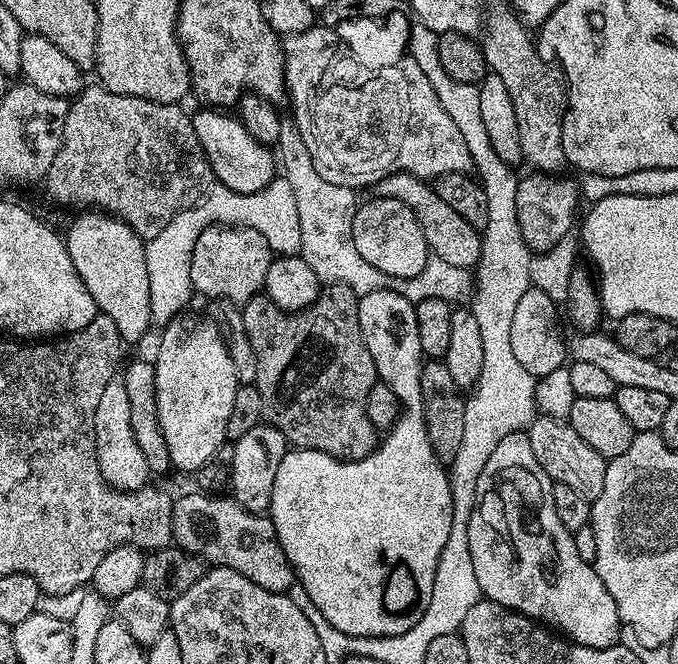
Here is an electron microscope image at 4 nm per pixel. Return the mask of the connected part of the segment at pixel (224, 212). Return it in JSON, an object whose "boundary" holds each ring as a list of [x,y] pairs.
{"boundary":[[[285,178],[271,180],[265,188],[254,194],[238,194],[223,186],[213,187],[199,204],[193,206],[193,208],[182,210],[177,216],[170,218],[170,222],[166,222],[166,227],[162,229],[162,234],[158,234],[153,240],[145,243],[146,270],[150,274],[150,314],[152,315],[153,325],[169,324],[175,316],[180,315],[189,307],[188,299],[194,296],[192,279],[190,278],[190,262],[194,254],[194,244],[198,242],[198,234],[202,234],[202,230],[206,230],[212,224],[257,229],[261,232],[262,238],[266,238],[266,242],[271,246],[273,253],[281,256],[295,256],[300,252],[302,246],[297,199],[294,196],[294,190],[291,189],[290,183]]]}

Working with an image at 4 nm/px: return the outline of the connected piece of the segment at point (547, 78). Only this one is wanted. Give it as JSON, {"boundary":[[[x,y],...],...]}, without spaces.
{"boundary":[[[489,3],[482,25],[482,47],[489,69],[510,90],[510,102],[514,102],[512,112],[518,114],[518,136],[520,154],[532,163],[537,172],[559,173],[565,167],[562,130],[566,115],[566,88],[561,77],[551,72],[549,61],[543,60],[536,49],[533,33],[528,33],[523,20],[512,11],[507,3]]]}

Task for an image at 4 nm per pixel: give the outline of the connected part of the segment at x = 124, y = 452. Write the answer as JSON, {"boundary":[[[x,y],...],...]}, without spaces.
{"boundary":[[[113,378],[98,398],[98,406],[94,410],[94,442],[100,473],[111,488],[117,488],[119,492],[133,492],[149,483],[146,458],[134,438],[134,430],[130,428],[130,401],[123,379]]]}

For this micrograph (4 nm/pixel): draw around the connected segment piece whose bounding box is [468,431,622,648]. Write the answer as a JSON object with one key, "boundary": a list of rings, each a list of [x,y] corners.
{"boundary":[[[527,431],[506,434],[506,438],[494,446],[494,454],[490,454],[482,469],[482,478],[478,478],[476,505],[468,527],[470,558],[474,558],[478,586],[483,599],[530,616],[563,634],[573,644],[584,648],[611,648],[622,636],[618,606],[614,606],[614,598],[610,598],[606,586],[602,586],[602,578],[598,578],[595,567],[578,554],[574,533],[562,526],[558,510],[554,510],[553,483],[530,447]]]}

